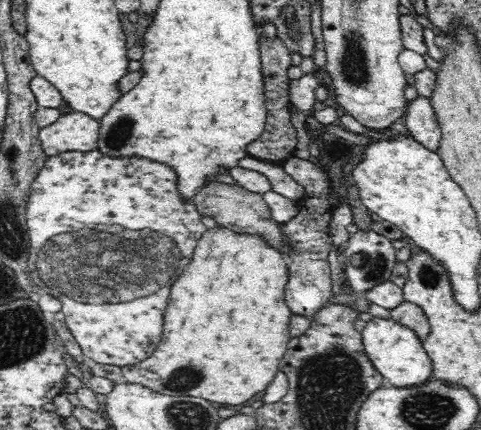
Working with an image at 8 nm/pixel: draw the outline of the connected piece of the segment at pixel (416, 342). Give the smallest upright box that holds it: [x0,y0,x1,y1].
[362,318,432,388]

